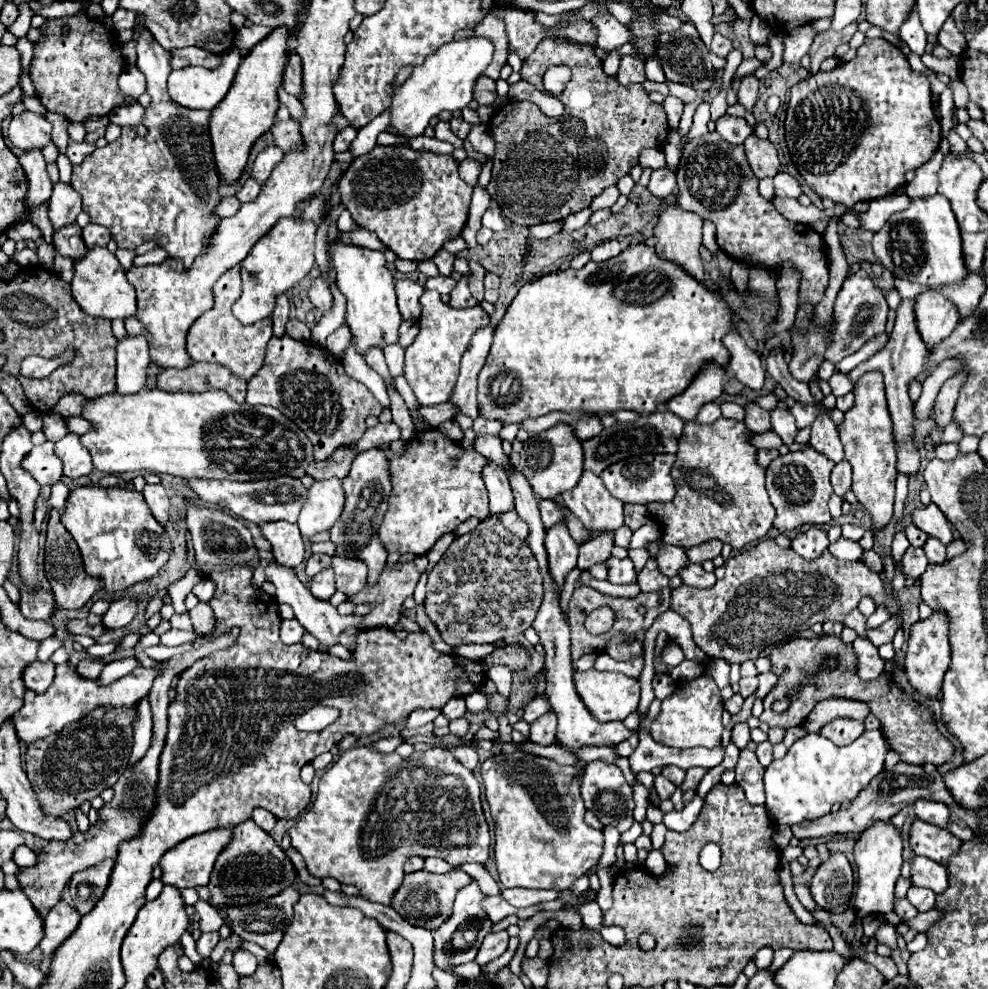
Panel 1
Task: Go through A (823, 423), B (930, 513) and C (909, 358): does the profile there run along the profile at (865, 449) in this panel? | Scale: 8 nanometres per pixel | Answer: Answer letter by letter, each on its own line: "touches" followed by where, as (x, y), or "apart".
A: touches (841, 442)
B: apart
C: touches (891, 422)

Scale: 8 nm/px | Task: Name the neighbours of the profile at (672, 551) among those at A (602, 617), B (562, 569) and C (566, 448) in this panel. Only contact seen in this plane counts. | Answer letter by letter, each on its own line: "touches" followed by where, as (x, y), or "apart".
A: apart
B: apart
C: apart

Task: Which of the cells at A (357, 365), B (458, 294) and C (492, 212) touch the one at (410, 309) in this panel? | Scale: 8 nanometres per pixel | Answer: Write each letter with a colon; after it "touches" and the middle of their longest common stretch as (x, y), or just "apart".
A: apart
B: apart
C: apart

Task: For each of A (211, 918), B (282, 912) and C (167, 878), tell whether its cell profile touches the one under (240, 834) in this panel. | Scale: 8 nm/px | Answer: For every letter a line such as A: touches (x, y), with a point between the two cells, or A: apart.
A: touches (214, 906)
B: touches (256, 901)
C: touches (219, 854)

